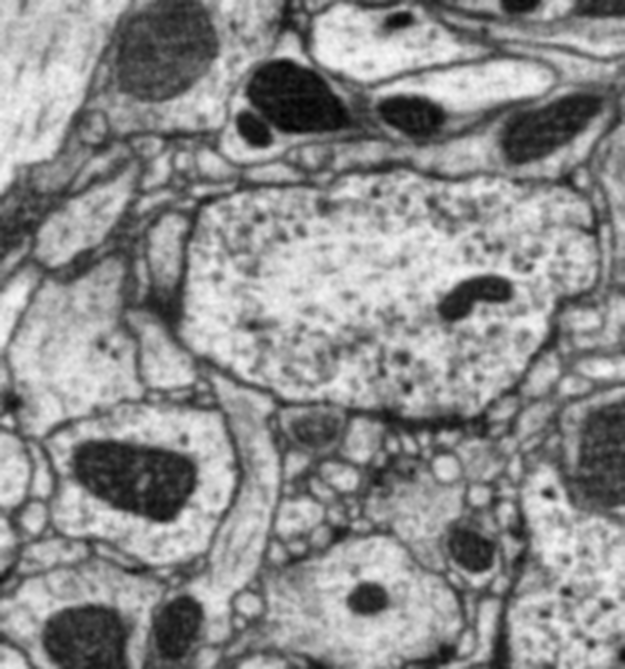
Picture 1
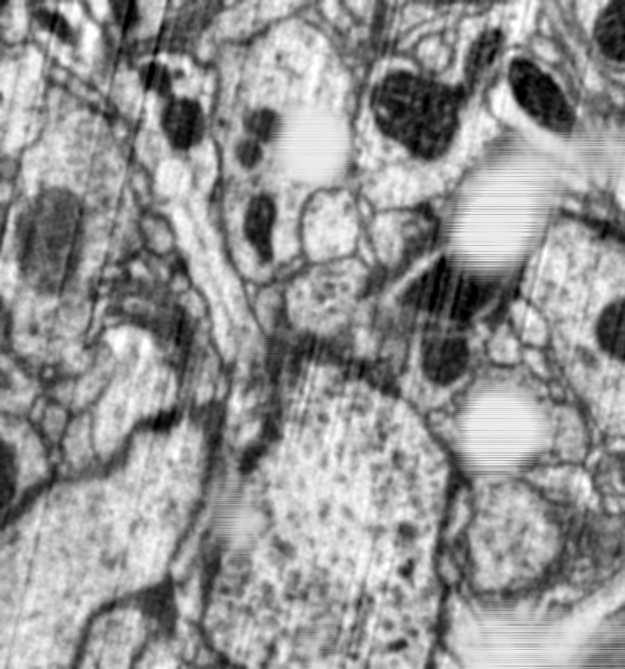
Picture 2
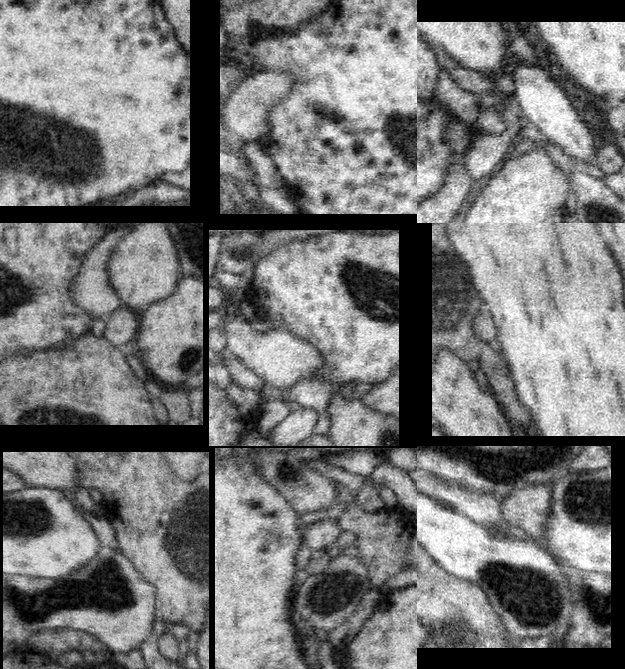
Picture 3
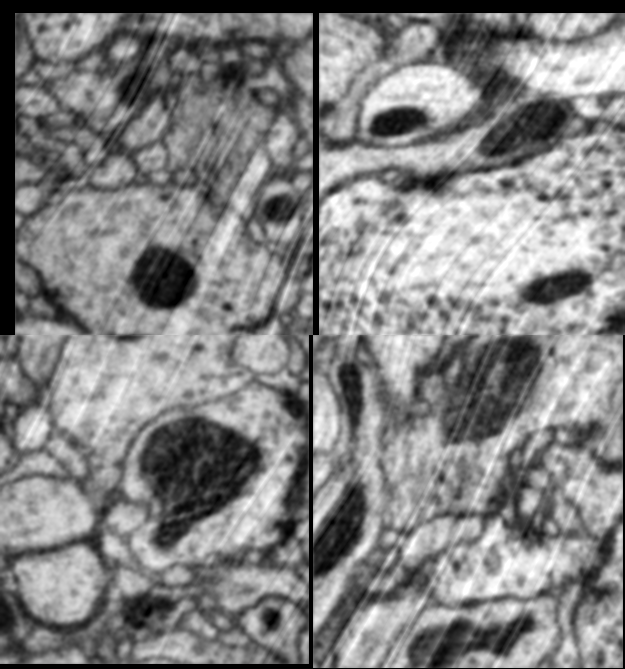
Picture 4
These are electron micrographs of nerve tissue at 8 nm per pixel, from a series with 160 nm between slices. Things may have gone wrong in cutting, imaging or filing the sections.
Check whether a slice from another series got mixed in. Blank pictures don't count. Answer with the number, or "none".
none

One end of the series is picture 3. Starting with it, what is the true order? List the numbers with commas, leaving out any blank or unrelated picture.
3, 1, 4, 2

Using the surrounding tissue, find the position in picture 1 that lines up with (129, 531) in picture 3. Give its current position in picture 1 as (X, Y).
(255, 38)

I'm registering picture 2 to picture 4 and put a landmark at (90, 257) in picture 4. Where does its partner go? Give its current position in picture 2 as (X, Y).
(592, 271)

